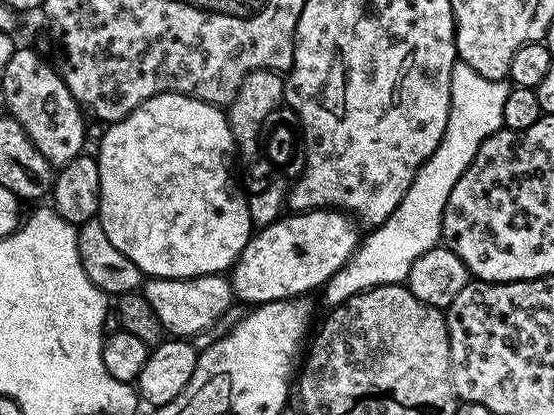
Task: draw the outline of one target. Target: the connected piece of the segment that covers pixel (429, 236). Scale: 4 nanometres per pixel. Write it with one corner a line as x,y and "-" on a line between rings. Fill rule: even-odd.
455,64
448,127
444,131
444,139
440,139
440,147
436,147
432,156
418,168
418,174
412,179
412,187
408,187
404,199
400,199
400,207
388,215
384,224
371,228
367,232
370,234
361,238
346,265
326,282
324,294
327,306
342,305
358,293
374,289
377,285
405,282
412,263
416,263
424,251
439,244
448,195
452,195
452,187
456,187
460,175
464,175
478,148
503,128
504,103
510,91
511,86
506,81
484,79
484,75
476,75
472,67

